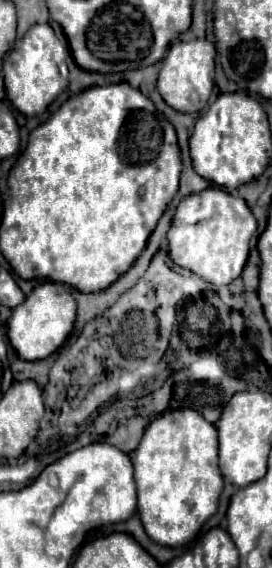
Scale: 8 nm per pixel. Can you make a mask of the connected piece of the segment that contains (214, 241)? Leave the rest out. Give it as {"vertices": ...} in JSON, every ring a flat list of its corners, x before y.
{"vertices":[[206,188,200,194,190,194,176,208,168,230,170,258,174,264,198,274,210,284,230,284,244,270,254,232,256,218,242,198,236,198,222,188]]}

